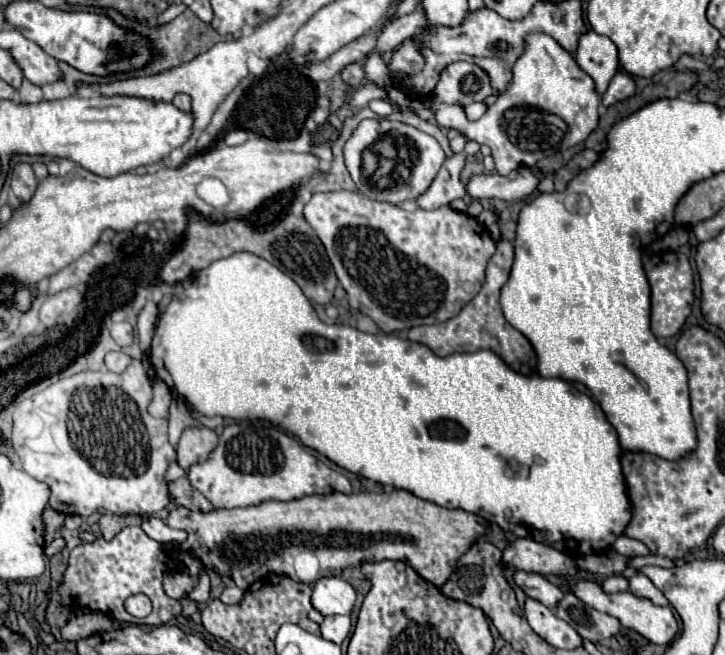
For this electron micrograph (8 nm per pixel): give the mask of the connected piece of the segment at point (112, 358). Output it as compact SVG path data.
M112 351L112 353L106 353L104 357L104 363L110 371L114 373L122 373L126 369L126 365L130 365L130 357L122 351Z

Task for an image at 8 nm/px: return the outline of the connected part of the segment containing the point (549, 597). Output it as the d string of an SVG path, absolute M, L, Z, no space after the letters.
M516 571L514 581L518 587L524 589L524 593L540 603L544 603L548 609L556 609L558 601L564 597L562 589L552 585L546 577L536 575L536 573L528 573L528 571Z

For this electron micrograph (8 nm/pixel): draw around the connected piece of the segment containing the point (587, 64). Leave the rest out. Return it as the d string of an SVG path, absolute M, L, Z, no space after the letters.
M588 31L580 37L576 63L594 79L598 93L606 91L610 77L614 77L614 73L618 73L620 69L616 45L608 37L594 31Z

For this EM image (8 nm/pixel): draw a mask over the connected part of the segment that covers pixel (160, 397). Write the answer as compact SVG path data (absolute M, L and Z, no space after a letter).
M154 379L152 383L152 401L148 405L148 413L152 417L162 417L162 419L168 419L168 407L172 403L172 395L170 395L170 389L164 381L158 381Z

